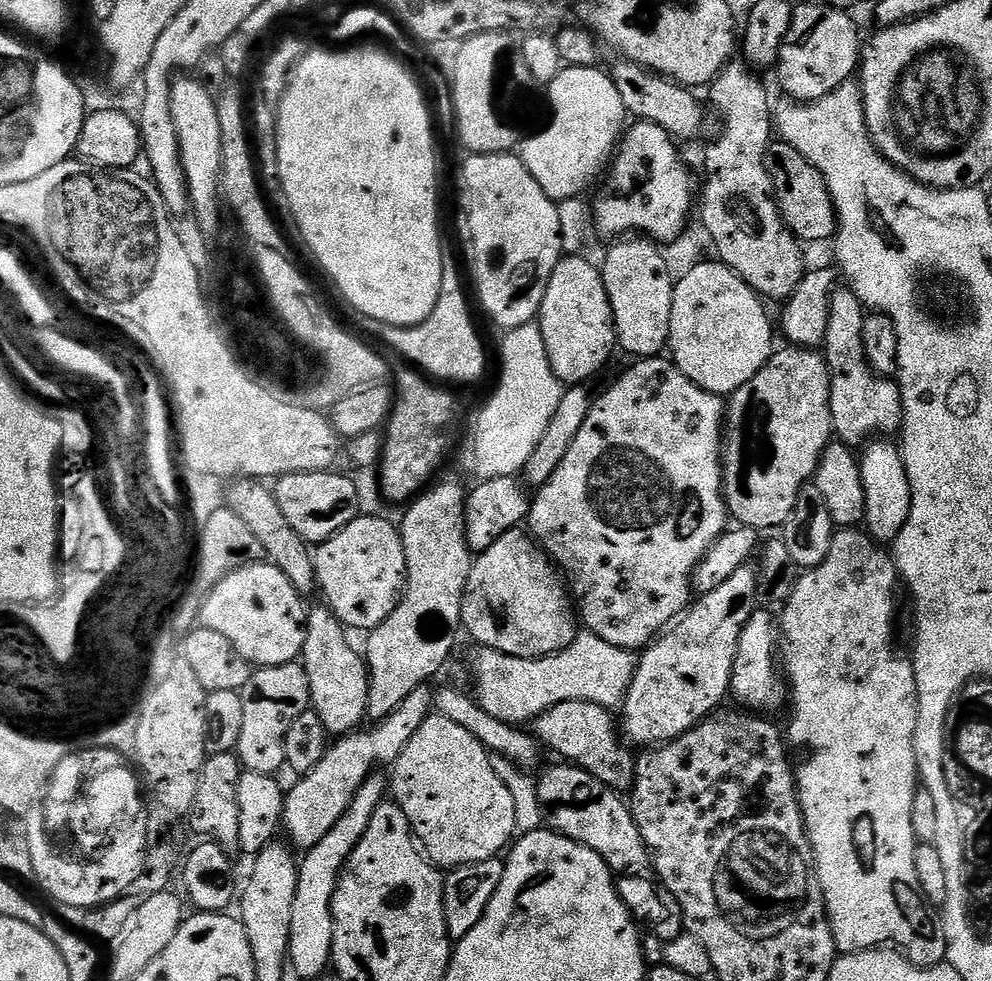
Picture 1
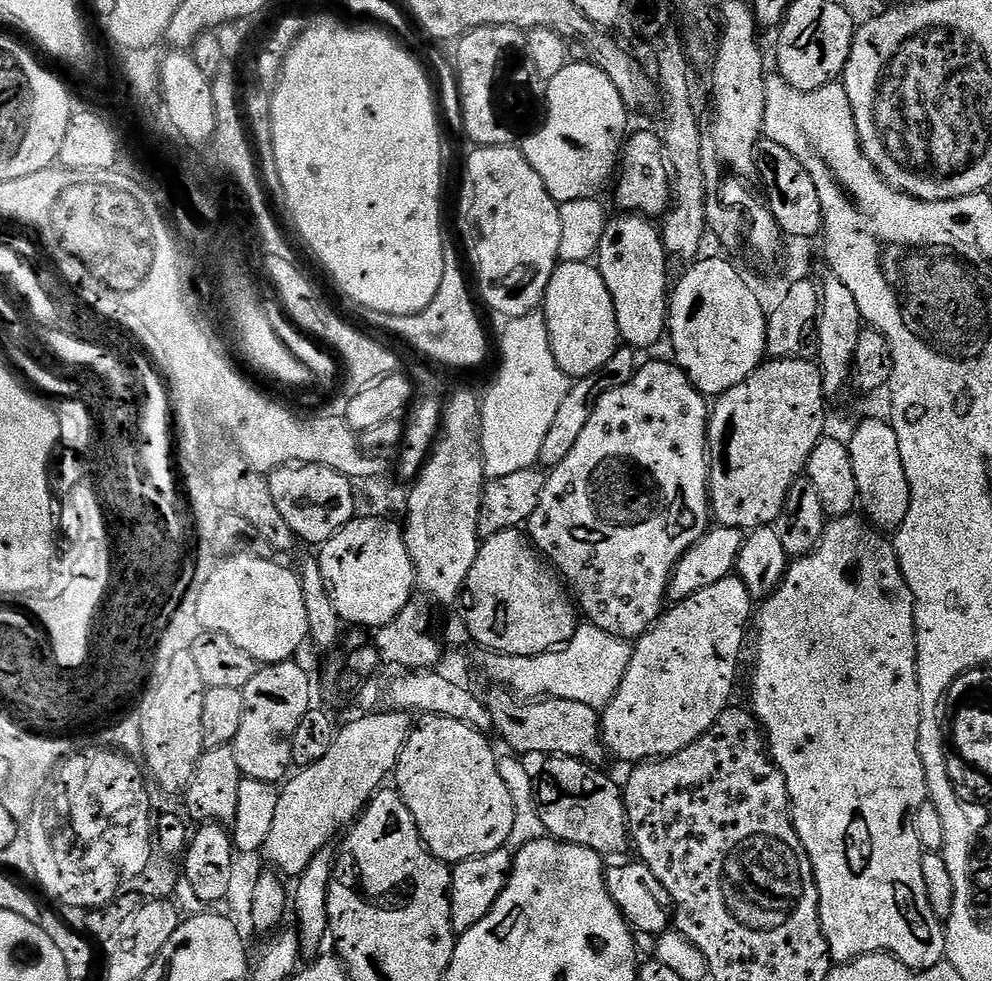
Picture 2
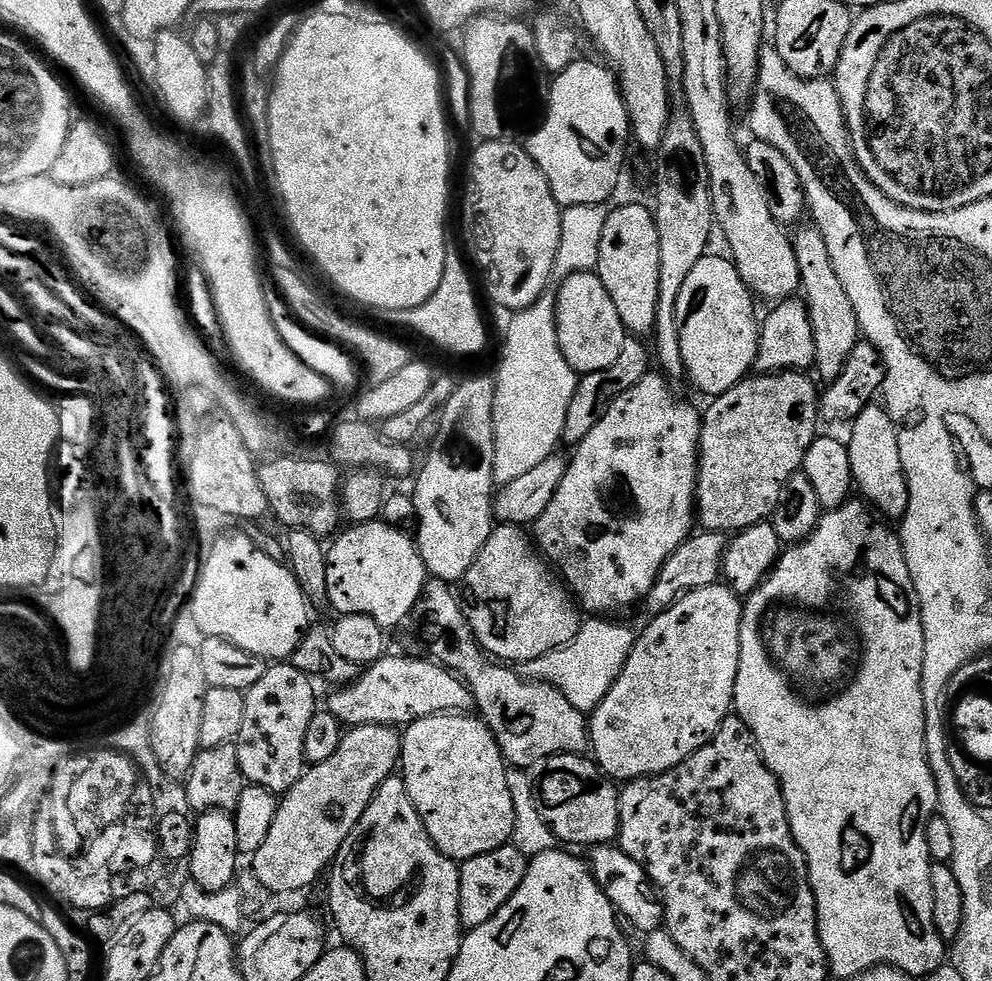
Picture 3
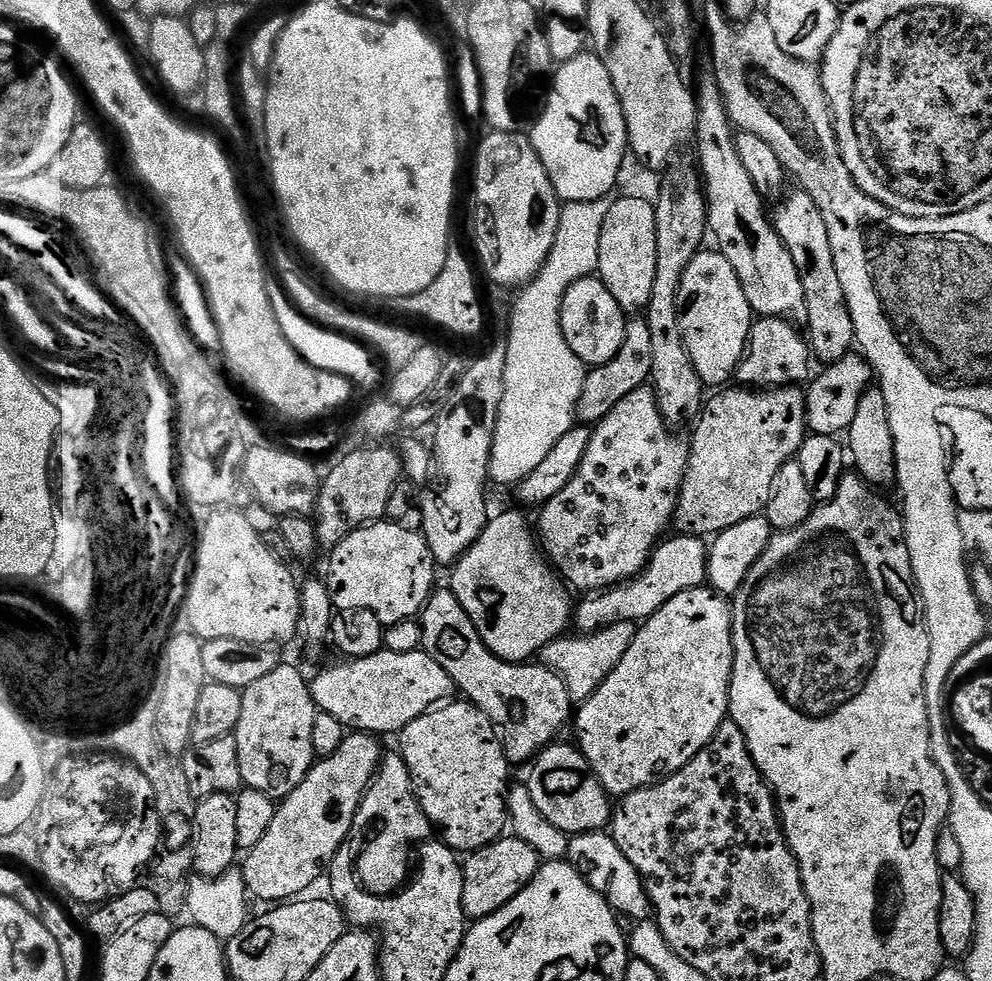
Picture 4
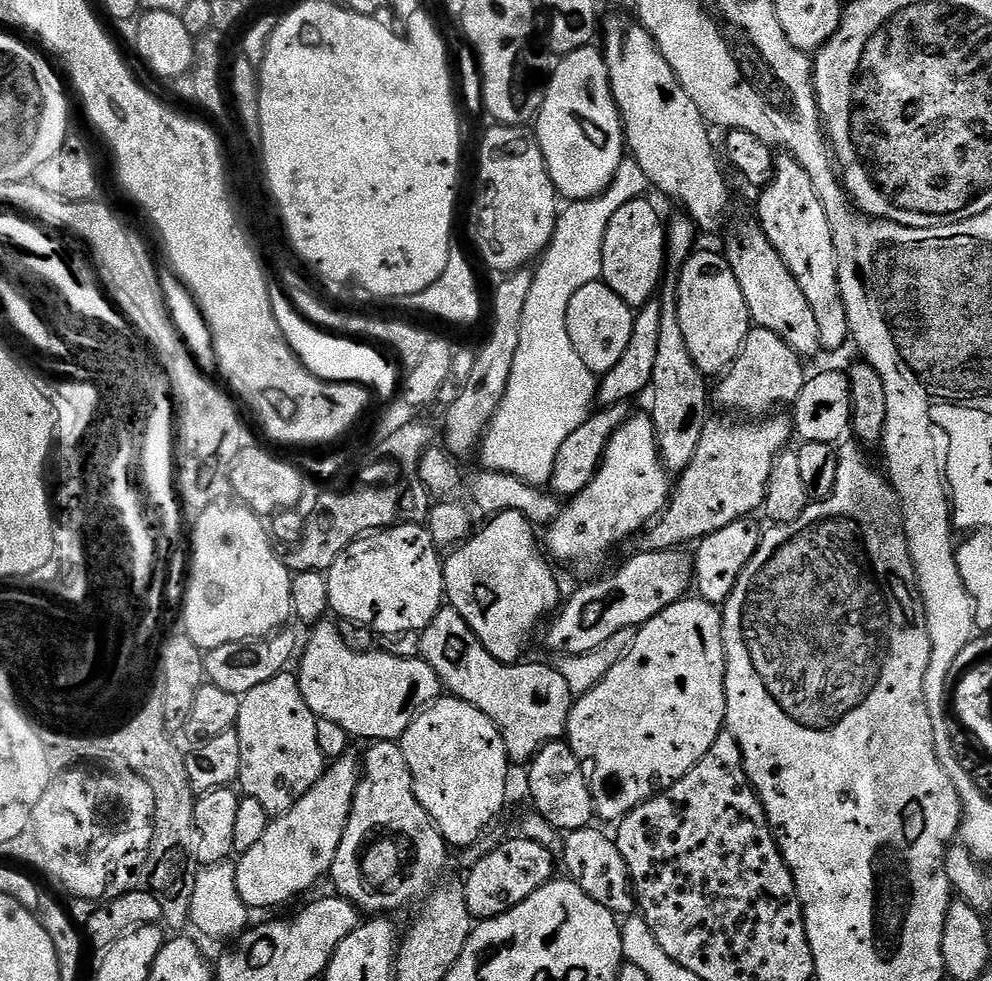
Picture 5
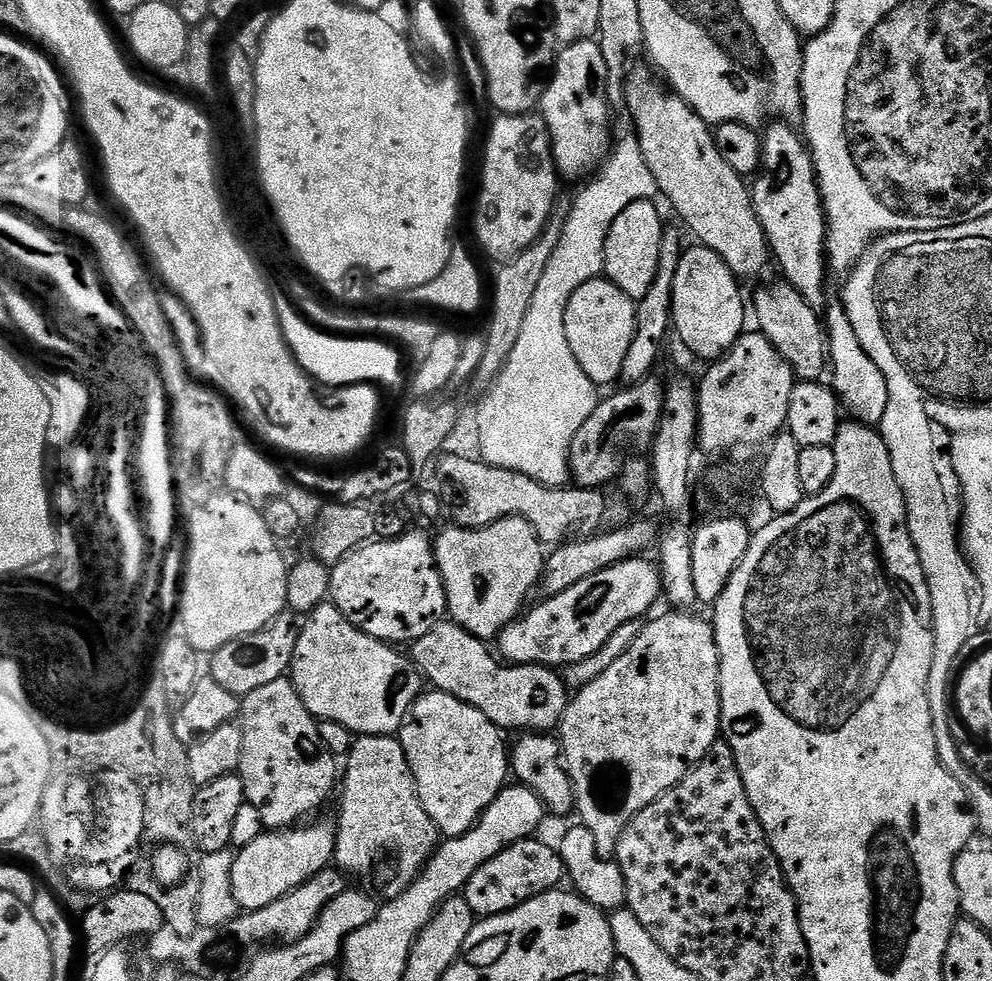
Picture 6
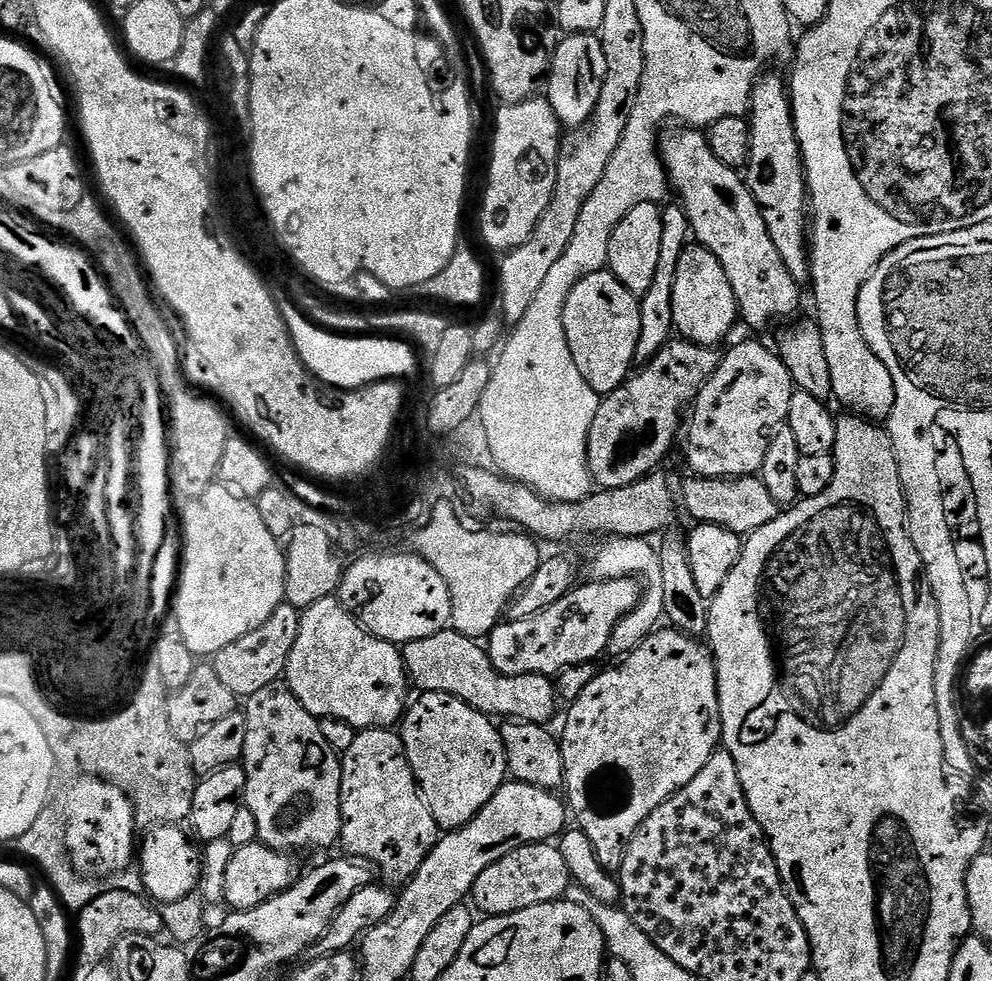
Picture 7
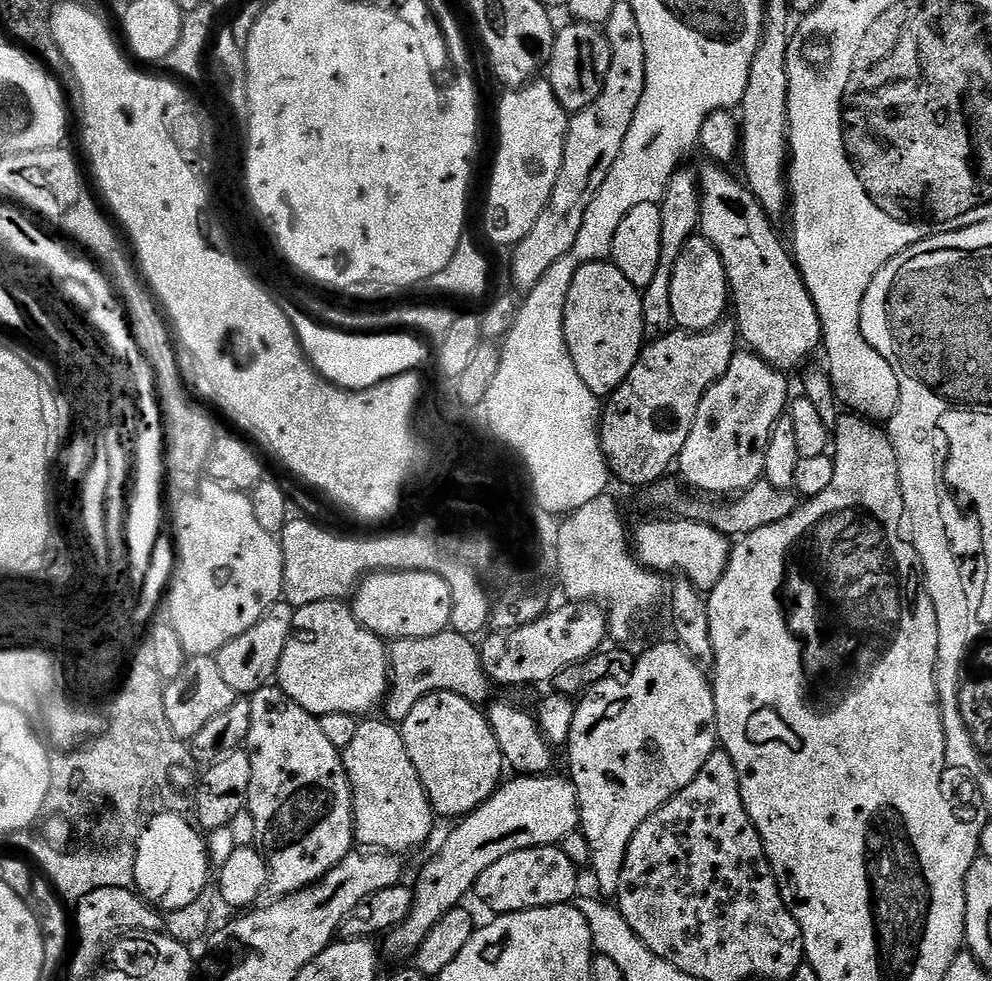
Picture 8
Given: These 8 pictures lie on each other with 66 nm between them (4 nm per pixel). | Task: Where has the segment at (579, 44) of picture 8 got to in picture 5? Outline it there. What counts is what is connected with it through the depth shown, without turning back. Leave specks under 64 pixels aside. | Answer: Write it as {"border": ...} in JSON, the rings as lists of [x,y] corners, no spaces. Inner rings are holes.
{"border":[[[599,47],[579,48],[561,55],[559,60],[560,65],[553,70],[552,81],[548,84],[548,93],[543,93],[542,103],[534,120],[534,135],[540,143],[548,173],[557,193],[568,202],[589,200],[608,189],[618,166],[626,158],[624,123],[620,121],[620,111],[614,102],[608,67]]]}

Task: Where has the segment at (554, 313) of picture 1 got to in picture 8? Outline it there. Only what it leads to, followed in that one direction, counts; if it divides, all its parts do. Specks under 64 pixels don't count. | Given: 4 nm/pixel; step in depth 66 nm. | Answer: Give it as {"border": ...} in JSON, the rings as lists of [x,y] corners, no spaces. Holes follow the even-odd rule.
{"border":[[[595,260],[584,264],[574,274],[574,282],[570,282],[570,294],[566,294],[566,310],[564,311],[564,337],[570,350],[570,358],[574,358],[574,370],[582,382],[586,382],[597,398],[612,395],[622,382],[626,382],[626,374],[634,370],[634,362],[638,362],[640,349],[646,343],[644,323],[642,322],[642,292],[626,279],[626,274],[618,270],[608,260]]]}

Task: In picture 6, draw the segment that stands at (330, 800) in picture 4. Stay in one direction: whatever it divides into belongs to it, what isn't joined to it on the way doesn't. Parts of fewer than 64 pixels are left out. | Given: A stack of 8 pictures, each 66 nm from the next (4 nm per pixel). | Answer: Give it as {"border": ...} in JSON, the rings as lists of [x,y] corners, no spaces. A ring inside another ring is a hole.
{"border":[[[331,823],[307,824],[265,830],[250,842],[250,846],[236,852],[232,885],[237,909],[244,912],[262,910],[262,906],[270,906],[270,902],[290,894],[333,863],[336,855],[335,827]]]}

